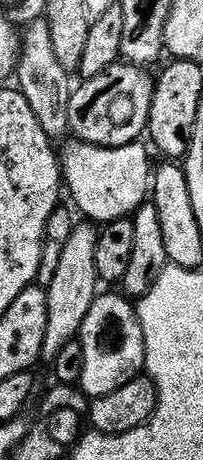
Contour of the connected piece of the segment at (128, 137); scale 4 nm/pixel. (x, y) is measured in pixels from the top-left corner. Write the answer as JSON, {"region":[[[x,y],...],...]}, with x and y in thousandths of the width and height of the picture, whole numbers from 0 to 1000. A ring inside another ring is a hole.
{"region":[[[581,130],[458,170],[424,170],[355,189],[330,226],[335,289],[365,302],[473,317],[601,317],[680,307],[734,272],[734,237],[754,215],[764,170],[704,143]]]}

